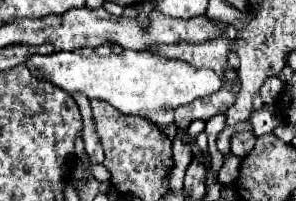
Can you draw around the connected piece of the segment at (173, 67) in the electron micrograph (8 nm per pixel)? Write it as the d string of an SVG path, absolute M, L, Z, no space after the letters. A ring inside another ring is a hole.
M123 50L121 54L109 56L81 56L75 52L59 52L49 56L31 56L29 58L45 76L47 82L63 88L65 92L81 92L89 100L97 98L123 114L133 114L155 122L169 138L177 134L173 122L175 108L193 102L195 98L209 96L223 86L223 78L217 76L211 68L193 68L191 64L177 58L155 56L153 52L133 52Z

